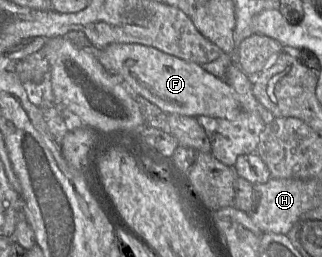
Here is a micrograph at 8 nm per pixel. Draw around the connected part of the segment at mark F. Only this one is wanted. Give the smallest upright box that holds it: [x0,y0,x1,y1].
[94,43,241,119]

